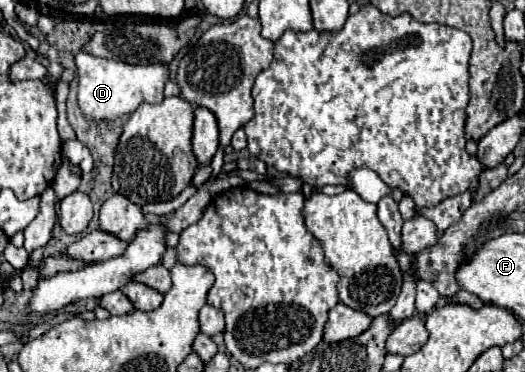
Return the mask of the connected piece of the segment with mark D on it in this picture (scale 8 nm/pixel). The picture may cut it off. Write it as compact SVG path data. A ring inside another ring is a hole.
M78 52L74 56L74 64L78 70L78 106L88 120L118 120L122 116L132 114L142 102L160 104L164 100L164 84L168 82L170 70L168 64L128 64L106 58L96 58L86 52Z

